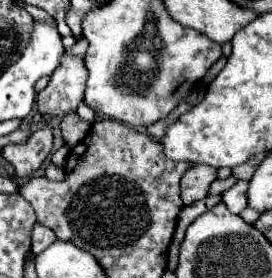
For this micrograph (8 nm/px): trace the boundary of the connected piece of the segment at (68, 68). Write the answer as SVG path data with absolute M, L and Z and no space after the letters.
M63 53L59 67L51 75L49 85L36 96L38 111L49 115L67 115L75 111L83 99L85 81L87 67L83 57Z

